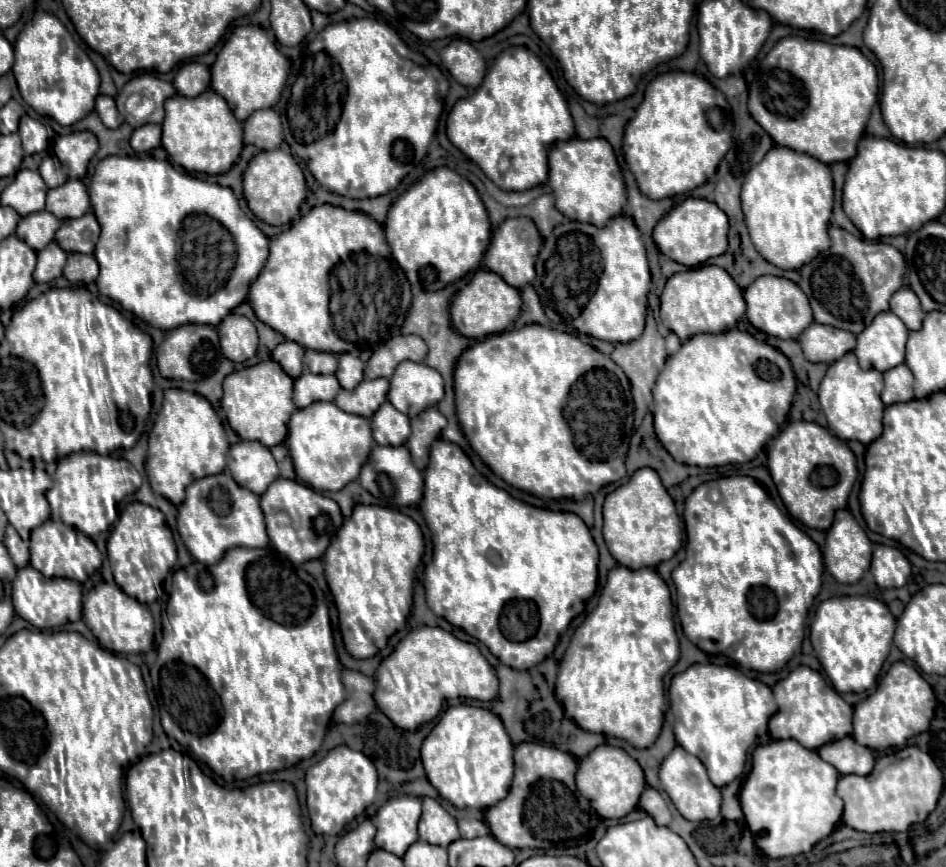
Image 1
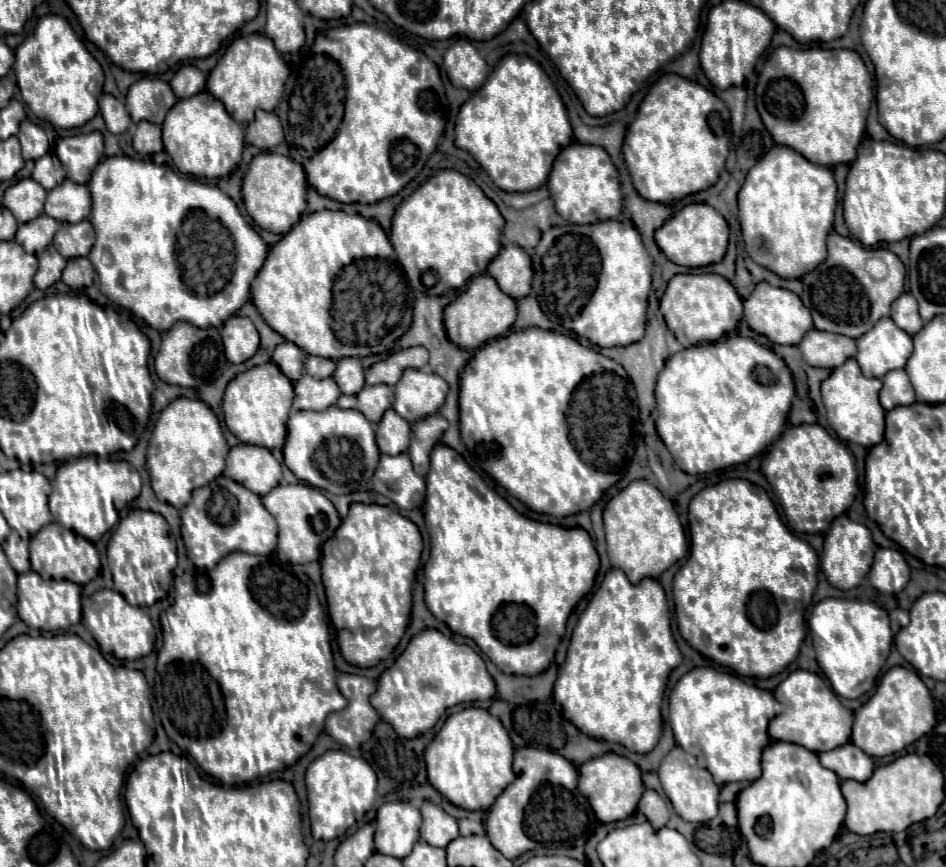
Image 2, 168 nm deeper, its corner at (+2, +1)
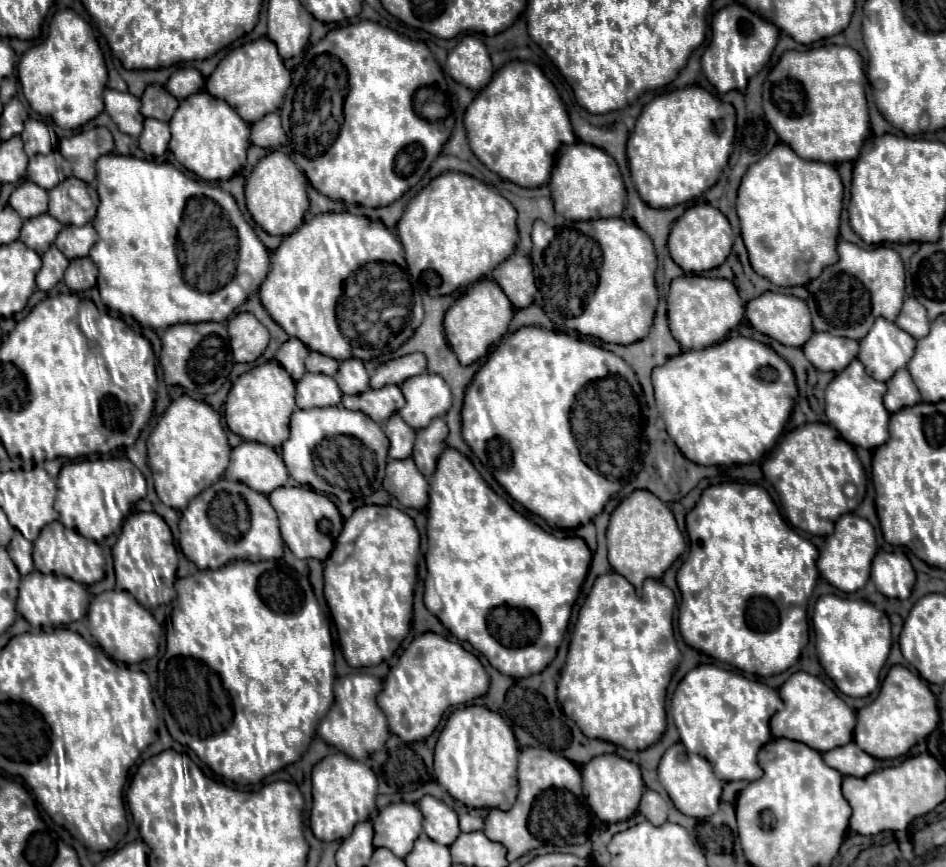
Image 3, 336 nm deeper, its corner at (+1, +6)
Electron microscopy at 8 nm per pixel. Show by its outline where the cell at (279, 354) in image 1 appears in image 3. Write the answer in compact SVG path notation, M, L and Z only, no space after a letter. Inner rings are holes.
M290 338L286 344L282 344L282 348L276 352L276 360L282 364L282 368L298 382L306 368L304 368L304 360L310 354L310 350L298 340L298 338Z

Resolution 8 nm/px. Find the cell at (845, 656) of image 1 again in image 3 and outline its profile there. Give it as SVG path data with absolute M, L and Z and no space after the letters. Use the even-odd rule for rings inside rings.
M822 596L814 608L814 632L816 632L816 652L822 668L836 688L852 698L862 698L872 694L880 682L880 670L886 664L892 634L890 620L886 612L878 610L866 600L850 600L838 596Z

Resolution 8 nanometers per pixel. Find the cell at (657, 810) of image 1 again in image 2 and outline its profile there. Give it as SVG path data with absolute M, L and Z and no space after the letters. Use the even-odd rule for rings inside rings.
M645 789L645 793L643 793L637 809L651 821L653 829L661 829L661 827L665 827L667 821L669 821L667 805L665 805L665 801L659 797L659 793L653 791L653 789Z

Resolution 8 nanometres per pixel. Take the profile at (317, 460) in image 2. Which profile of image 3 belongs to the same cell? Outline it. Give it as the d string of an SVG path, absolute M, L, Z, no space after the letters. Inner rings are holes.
M342 406L296 408L290 418L290 438L282 446L282 458L298 484L350 502L358 496L366 498L382 488L388 462L388 440L382 426L364 412L350 412Z

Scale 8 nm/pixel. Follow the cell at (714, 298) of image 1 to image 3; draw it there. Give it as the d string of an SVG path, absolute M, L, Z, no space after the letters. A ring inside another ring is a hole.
M680 276L672 280L668 294L668 322L670 332L682 350L702 350L710 344L722 342L742 318L744 302L730 280L704 276Z

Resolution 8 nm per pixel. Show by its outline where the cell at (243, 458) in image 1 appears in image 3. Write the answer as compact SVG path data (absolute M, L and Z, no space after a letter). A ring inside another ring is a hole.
M242 440L230 454L230 464L224 474L228 480L242 482L260 494L288 484L288 470L274 448L258 442Z

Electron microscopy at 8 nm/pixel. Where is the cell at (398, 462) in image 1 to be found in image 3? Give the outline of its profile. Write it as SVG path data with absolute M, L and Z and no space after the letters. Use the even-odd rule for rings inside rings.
M412 458L388 460L384 488L406 508L422 510L428 506L428 482Z

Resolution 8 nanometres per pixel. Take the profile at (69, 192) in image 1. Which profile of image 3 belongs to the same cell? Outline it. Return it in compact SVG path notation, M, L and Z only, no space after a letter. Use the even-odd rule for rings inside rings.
M66 178L62 184L52 188L48 194L50 194L50 210L48 212L50 212L50 216L54 216L62 224L82 226L82 224L90 222L94 218L94 214L96 214L96 192L94 192L94 188L90 184L86 184L86 182L78 180L78 178ZM70 186L84 186L90 192L90 196L94 198L94 206L90 210L78 208L68 196Z

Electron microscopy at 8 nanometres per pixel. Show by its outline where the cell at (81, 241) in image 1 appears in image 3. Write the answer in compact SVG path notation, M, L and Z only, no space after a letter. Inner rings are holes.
M84 224L84 226L64 226L62 232L58 234L56 246L62 248L62 252L66 252L66 258L84 258L88 256L92 244L98 240L96 230L92 228L92 224Z

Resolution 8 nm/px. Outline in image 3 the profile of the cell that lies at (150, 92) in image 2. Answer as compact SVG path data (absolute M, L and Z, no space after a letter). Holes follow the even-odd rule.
M148 86L144 96L142 96L142 114L146 118L156 118L162 122L168 122L172 114L178 108L178 100L166 92L164 86Z

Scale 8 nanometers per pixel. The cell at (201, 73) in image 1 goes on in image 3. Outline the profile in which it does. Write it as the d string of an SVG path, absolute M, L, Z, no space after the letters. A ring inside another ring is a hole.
M180 68L176 70L170 80L166 82L166 90L176 98L176 100L184 100L186 96L198 92L204 88L204 78L198 70L194 68Z

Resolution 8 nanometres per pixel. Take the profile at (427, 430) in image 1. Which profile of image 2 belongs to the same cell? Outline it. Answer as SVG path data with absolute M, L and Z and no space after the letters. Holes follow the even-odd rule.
M433 413L429 417L423 417L411 425L411 445L409 445L409 457L413 461L413 469L417 475L425 477L429 471L429 453L431 449L441 441L441 435L449 423L439 413Z

